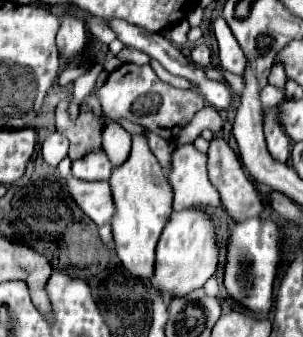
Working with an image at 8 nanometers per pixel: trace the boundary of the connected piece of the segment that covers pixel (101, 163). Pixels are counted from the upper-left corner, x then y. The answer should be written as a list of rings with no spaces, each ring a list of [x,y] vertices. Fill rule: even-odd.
[[[104,151],[86,155],[86,159],[72,161],[72,175],[82,181],[108,181],[112,173],[112,163]]]

